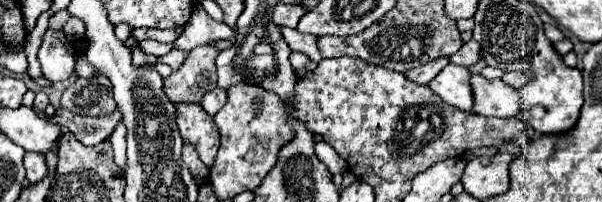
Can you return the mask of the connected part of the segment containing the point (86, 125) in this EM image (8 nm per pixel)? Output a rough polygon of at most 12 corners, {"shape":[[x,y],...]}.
{"shape":[[58,110],[50,122],[68,128],[82,144],[110,138],[120,122],[112,116],[80,116]]}

